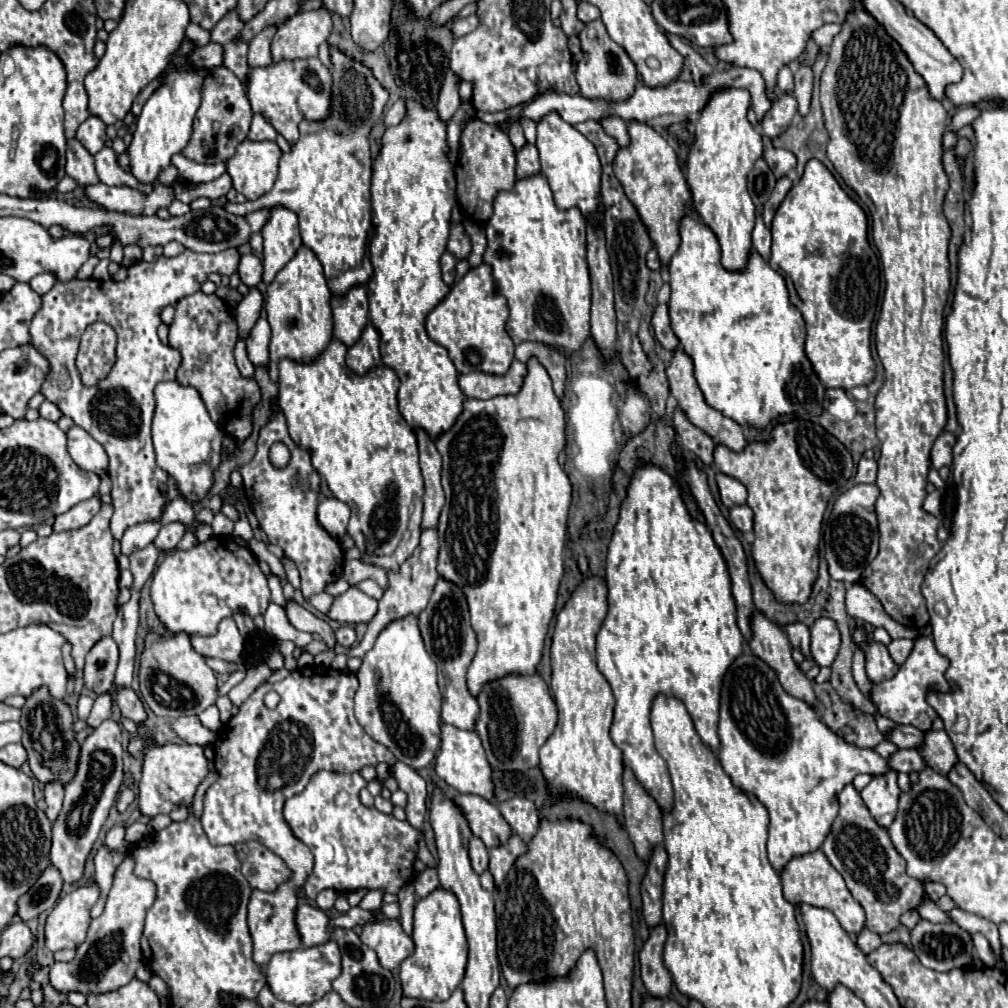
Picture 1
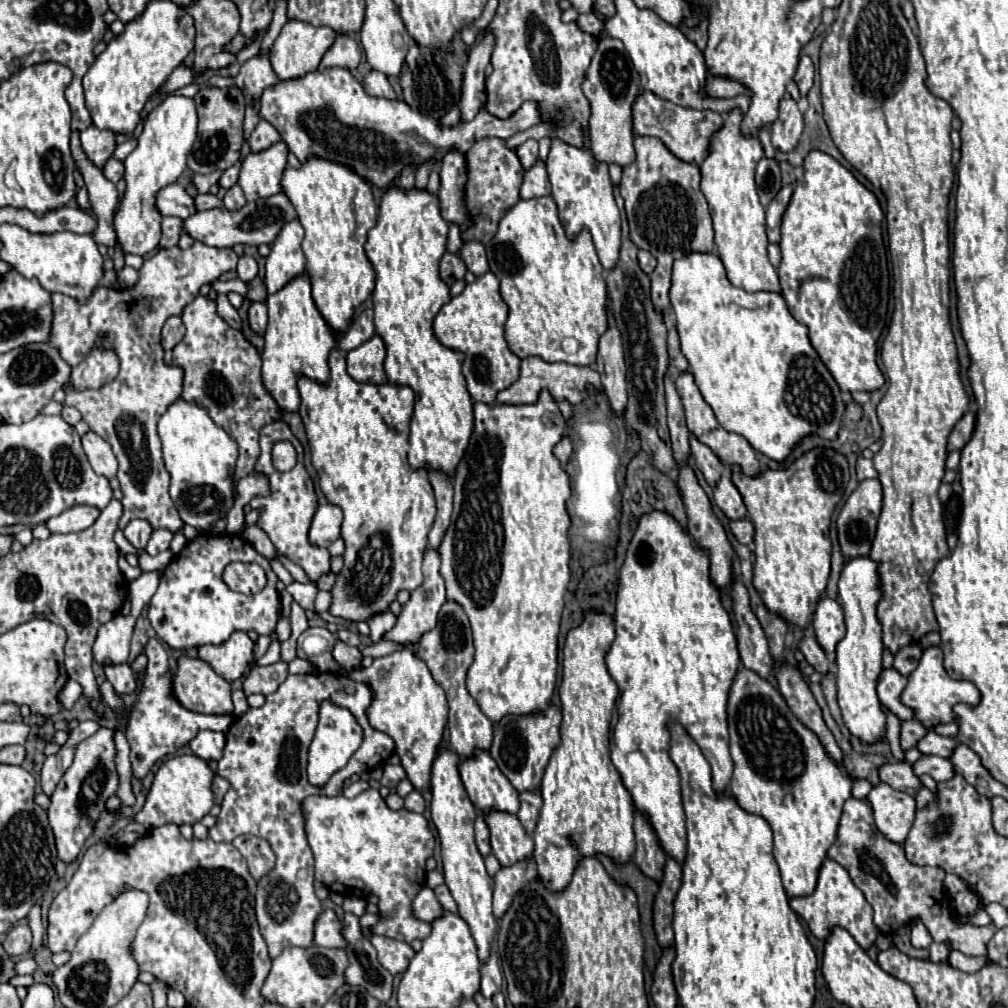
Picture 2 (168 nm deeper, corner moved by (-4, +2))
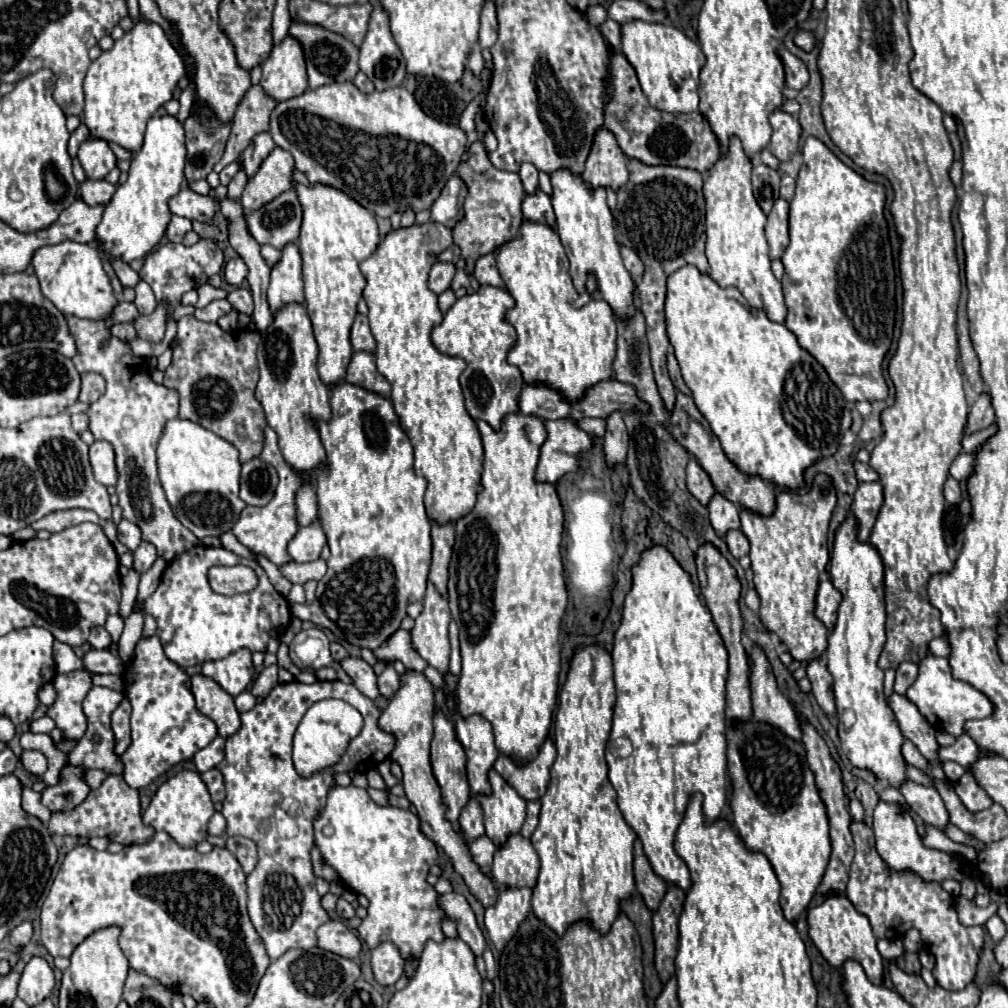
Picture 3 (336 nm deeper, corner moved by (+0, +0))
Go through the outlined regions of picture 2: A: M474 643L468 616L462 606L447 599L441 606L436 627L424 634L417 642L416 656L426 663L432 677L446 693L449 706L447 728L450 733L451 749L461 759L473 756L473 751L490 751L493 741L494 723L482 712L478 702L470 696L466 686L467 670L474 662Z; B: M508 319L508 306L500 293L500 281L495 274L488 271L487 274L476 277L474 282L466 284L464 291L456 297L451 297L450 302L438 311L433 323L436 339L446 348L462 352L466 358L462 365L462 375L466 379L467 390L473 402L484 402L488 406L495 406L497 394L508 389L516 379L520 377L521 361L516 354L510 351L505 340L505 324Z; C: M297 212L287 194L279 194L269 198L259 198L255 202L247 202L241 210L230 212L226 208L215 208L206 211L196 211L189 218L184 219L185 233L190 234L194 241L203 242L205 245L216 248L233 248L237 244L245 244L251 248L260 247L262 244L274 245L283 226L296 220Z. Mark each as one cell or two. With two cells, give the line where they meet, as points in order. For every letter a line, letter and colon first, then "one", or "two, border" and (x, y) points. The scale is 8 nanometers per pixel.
A: one
B: one
C: one

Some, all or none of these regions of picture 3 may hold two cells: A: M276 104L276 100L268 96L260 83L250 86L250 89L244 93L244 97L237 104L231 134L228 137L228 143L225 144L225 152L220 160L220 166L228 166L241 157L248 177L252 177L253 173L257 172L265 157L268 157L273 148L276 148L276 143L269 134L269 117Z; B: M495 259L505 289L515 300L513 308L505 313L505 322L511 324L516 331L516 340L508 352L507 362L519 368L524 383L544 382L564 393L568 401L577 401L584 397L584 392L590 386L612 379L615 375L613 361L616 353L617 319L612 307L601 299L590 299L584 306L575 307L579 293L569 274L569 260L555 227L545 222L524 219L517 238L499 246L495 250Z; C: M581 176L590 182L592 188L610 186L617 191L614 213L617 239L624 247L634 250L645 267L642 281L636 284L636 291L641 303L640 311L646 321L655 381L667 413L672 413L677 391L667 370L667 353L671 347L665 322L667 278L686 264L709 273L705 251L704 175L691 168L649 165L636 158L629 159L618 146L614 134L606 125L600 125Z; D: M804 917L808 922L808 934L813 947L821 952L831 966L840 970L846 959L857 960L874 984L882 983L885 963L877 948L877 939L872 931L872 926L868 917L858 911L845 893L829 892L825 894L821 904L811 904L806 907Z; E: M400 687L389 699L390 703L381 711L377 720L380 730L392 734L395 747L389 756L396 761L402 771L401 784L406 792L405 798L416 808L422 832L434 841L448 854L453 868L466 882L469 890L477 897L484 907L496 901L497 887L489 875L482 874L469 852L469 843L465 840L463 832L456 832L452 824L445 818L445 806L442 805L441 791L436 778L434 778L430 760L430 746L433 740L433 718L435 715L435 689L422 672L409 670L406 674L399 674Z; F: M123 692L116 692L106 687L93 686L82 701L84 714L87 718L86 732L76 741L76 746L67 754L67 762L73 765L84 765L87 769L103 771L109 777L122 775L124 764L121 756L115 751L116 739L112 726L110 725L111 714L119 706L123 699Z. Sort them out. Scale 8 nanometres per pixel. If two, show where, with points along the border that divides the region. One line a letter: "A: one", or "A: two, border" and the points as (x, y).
A: two, border (268, 131), (258, 133), (240, 153), (241, 156)
B: one
C: two, border (629, 159), (626, 163), (627, 180), (616, 190)
D: one
E: one
F: one

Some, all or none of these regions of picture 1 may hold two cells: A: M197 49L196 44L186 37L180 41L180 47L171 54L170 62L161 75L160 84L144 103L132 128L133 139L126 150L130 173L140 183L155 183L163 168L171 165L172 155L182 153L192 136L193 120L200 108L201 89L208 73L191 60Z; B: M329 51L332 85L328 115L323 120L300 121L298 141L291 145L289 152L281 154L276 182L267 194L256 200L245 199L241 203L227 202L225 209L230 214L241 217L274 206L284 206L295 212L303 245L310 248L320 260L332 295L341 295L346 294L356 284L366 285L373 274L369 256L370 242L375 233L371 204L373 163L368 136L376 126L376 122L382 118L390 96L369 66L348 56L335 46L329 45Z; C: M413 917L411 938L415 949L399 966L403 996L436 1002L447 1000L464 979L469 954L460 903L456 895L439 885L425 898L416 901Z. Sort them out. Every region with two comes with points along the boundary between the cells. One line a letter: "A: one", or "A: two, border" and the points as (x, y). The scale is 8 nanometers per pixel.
A: one
B: one
C: one

